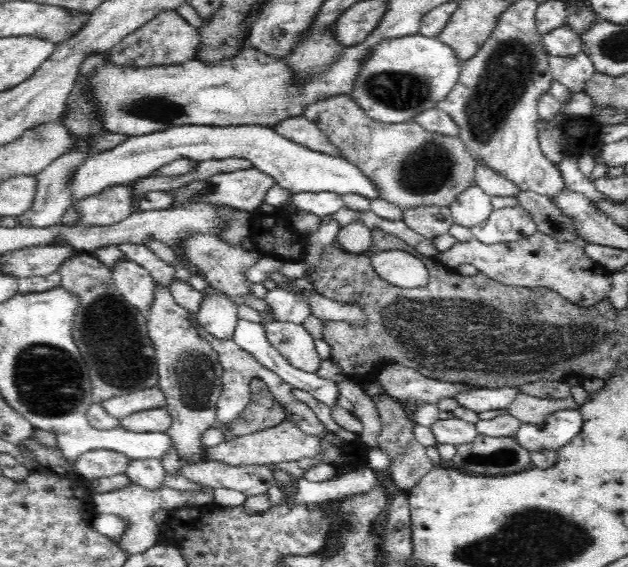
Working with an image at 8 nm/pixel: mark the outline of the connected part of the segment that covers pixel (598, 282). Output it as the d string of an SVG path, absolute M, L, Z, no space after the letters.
M538 230L531 235L520 237L512 242L494 243L491 245L484 244L474 237L469 241L458 241L454 246L448 248L446 252L440 252L434 260L437 264L452 268L456 268L461 264L472 264L479 272L486 273L490 278L507 285L530 288L537 286L546 287L556 291L562 298L582 308L592 308L592 306L596 306L596 302L606 300L606 298L609 298L611 289L611 273L599 263L590 259L584 253L584 247L578 246L573 242L558 242L555 238L547 236Z

